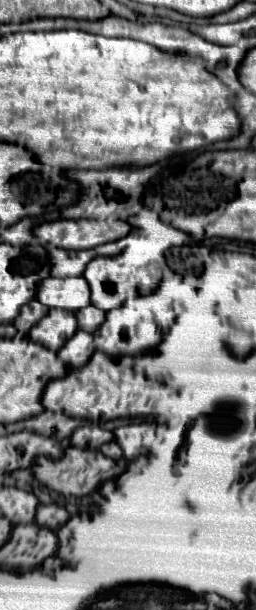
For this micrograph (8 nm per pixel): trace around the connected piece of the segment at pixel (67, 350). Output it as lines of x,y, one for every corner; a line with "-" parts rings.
78,330
78,332
60,348
58,356
62,356
62,360
66,360
68,366
80,368
80,366
84,366
84,364
88,362
88,358
92,356
94,350
96,350
96,348
94,348
94,338
92,338
92,334
84,332
84,330

